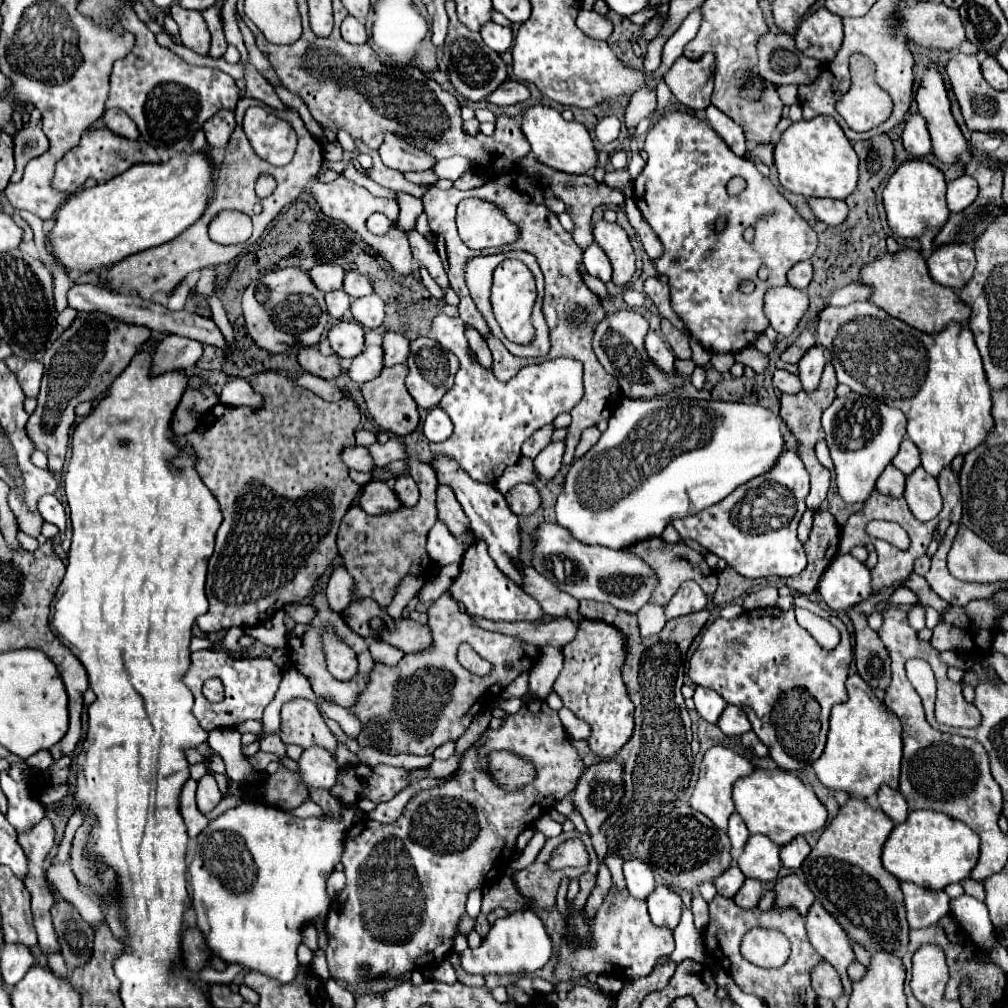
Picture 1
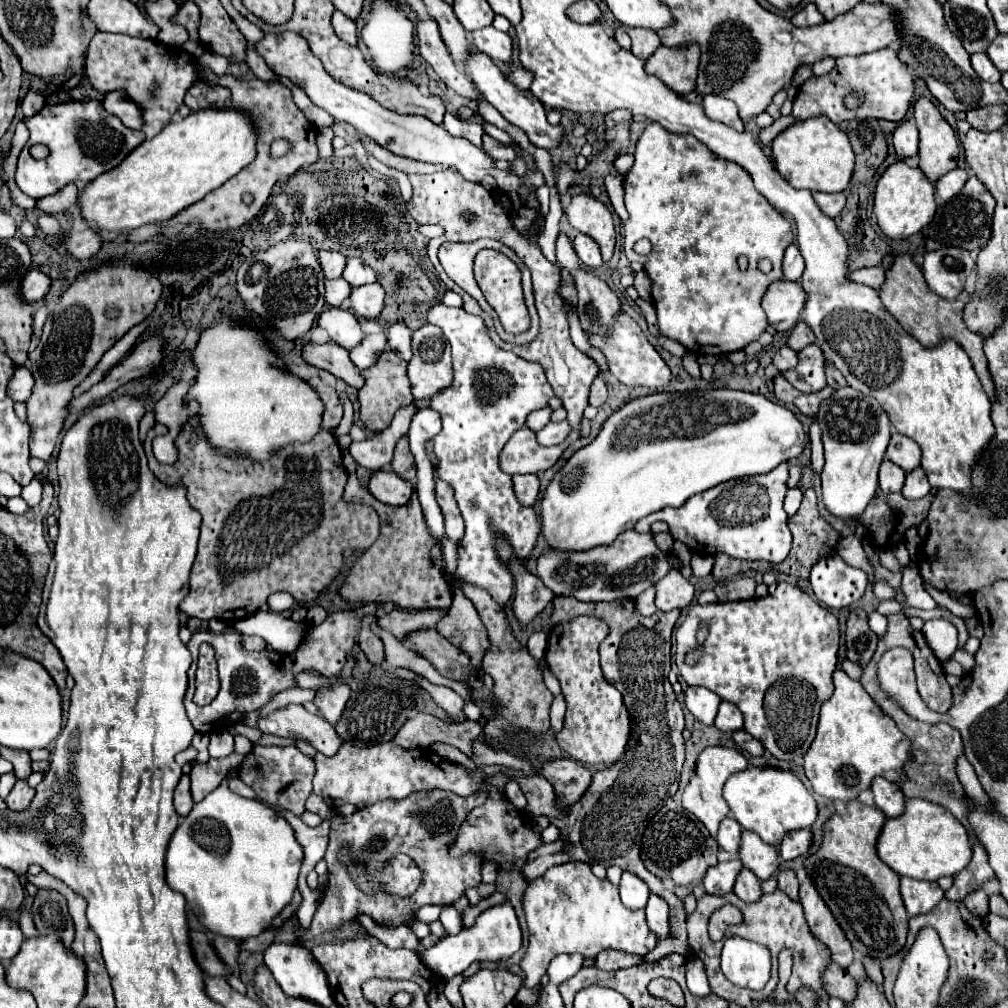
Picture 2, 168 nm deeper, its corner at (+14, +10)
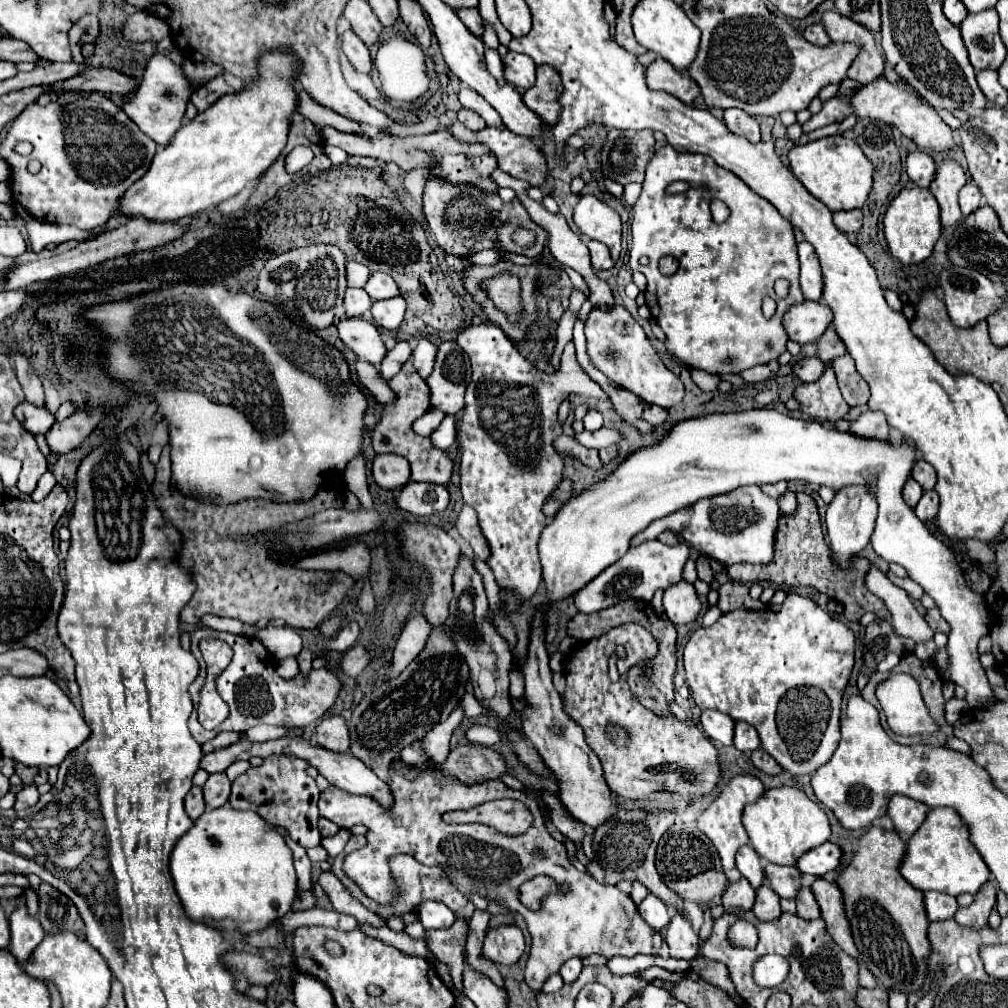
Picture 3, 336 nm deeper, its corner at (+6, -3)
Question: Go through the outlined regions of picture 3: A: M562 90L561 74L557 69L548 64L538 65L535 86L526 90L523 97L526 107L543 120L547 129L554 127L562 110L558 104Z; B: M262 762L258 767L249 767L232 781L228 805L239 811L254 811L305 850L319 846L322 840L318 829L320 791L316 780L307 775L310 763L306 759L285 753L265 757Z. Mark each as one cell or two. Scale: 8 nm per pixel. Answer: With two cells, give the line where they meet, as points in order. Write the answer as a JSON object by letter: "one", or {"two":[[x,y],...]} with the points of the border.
{"A":"one","B":"one"}

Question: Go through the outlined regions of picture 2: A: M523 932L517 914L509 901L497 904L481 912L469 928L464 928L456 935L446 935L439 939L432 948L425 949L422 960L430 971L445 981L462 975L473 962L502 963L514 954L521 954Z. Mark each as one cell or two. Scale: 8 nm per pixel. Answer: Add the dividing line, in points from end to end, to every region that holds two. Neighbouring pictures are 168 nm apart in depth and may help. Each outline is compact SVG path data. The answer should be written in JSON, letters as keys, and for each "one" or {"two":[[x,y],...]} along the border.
{"A":"one"}

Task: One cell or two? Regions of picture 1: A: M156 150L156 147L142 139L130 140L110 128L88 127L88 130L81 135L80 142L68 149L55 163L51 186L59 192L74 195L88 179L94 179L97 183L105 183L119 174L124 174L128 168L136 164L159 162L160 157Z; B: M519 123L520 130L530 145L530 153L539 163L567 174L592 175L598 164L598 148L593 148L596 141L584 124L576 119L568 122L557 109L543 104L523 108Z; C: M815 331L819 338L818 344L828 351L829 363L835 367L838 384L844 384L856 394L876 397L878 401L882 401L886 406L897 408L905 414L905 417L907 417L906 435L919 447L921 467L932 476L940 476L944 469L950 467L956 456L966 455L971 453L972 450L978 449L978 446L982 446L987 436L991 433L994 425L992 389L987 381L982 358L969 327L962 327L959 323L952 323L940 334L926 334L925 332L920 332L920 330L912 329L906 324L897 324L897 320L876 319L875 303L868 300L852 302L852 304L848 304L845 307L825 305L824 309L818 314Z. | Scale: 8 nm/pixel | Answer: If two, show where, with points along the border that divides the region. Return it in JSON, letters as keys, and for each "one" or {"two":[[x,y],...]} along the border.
{"A":"one","B":"one","C":"one"}

